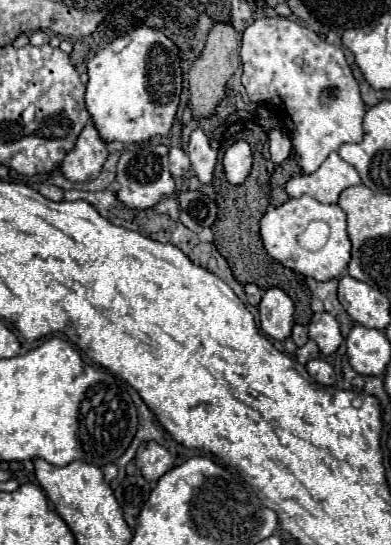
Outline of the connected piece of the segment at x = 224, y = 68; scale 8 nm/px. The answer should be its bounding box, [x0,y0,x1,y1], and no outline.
[189,22,239,118]

